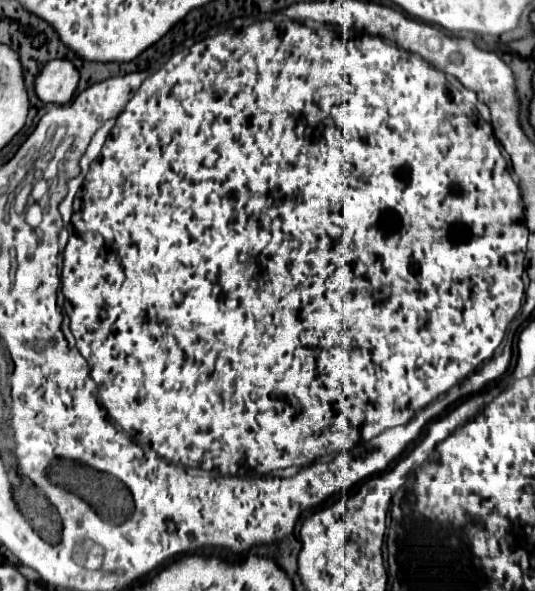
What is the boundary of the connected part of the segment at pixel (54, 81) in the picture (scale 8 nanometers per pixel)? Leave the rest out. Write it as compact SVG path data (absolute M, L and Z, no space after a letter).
M52 60L36 76L36 94L46 104L68 104L80 82L80 72L70 60Z

